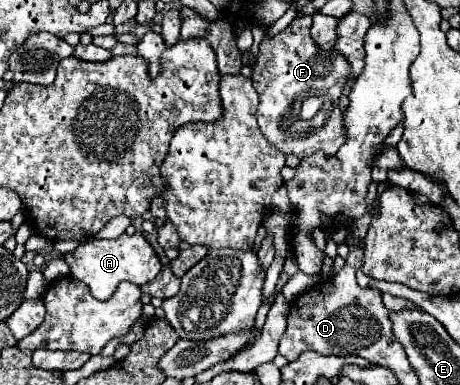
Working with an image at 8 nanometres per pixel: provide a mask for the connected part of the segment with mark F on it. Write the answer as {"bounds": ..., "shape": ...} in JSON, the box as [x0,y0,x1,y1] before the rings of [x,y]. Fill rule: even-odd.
{"bounds":[252,17,348,159],"shape":[[[296,17],[282,33],[272,39],[264,39],[252,71],[252,85],[260,97],[256,113],[260,131],[274,147],[286,155],[292,153],[298,159],[314,155],[316,151],[324,151],[332,157],[346,143],[346,127],[338,101],[348,77],[348,63],[344,63],[336,51],[324,55],[320,47],[314,47],[310,27],[312,17]],[[308,97],[320,97],[320,109],[310,121],[304,121],[300,111]]]}

